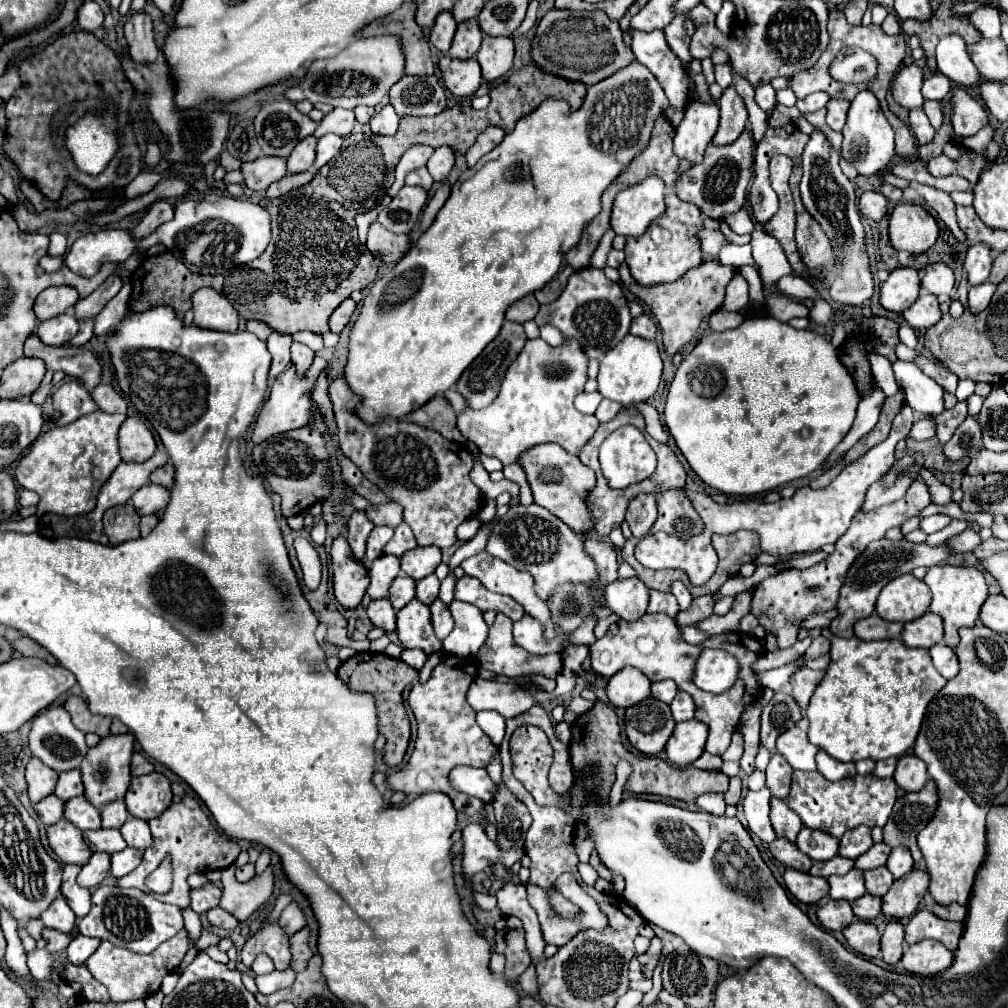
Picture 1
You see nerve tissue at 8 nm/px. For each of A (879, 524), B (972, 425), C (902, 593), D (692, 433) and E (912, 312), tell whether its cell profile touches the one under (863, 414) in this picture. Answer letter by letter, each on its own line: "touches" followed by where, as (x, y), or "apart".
A: apart
B: apart
C: apart
D: touches (847, 433)
E: apart

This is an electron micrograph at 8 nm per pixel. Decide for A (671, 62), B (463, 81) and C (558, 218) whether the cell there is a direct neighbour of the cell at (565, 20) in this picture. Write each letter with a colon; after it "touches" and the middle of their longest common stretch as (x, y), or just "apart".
A: touches (632, 50)
B: apart
C: touches (613, 73)

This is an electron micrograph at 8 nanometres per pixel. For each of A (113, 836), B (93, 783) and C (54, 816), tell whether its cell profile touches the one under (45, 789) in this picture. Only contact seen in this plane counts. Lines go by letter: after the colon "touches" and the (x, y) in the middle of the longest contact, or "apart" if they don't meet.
A: apart
B: apart
C: touches (42, 799)

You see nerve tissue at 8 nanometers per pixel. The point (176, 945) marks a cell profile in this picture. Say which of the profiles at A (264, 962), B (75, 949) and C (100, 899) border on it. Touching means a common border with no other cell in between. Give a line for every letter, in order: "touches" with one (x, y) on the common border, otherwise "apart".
A: apart
B: touches (92, 952)
C: touches (135, 951)

